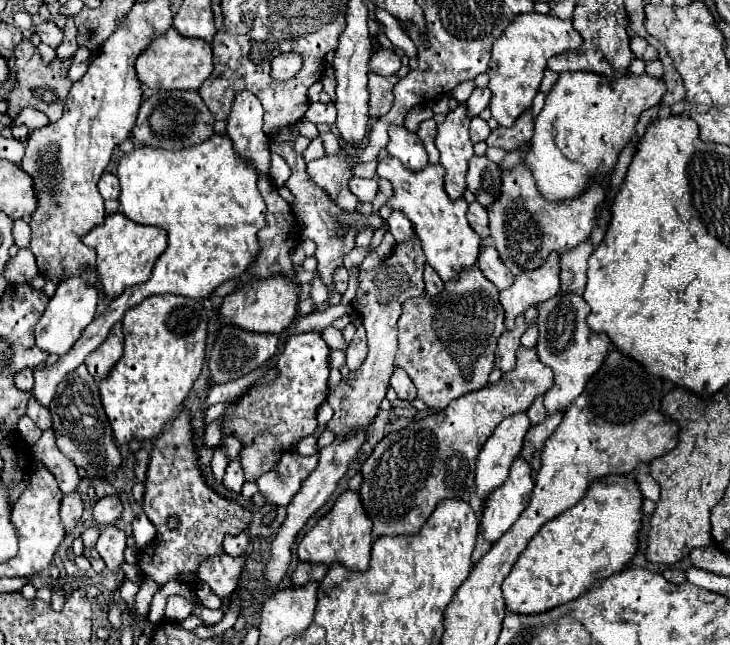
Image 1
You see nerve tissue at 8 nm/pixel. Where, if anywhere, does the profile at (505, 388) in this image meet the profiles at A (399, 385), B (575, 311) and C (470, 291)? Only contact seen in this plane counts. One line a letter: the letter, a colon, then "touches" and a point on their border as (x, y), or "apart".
A: apart
B: touches (545, 365)
C: touches (463, 395)

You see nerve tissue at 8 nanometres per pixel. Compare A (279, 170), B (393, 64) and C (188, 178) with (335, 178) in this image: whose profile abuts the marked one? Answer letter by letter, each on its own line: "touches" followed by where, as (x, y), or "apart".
A: apart
B: apart
C: apart

